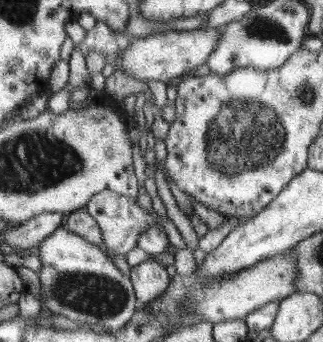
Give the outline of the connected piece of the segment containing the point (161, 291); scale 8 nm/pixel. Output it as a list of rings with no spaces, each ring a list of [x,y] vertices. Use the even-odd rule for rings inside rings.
[[[155,257],[131,268],[130,279],[139,304],[145,305],[161,298],[169,290],[170,283],[165,267],[159,265]]]

